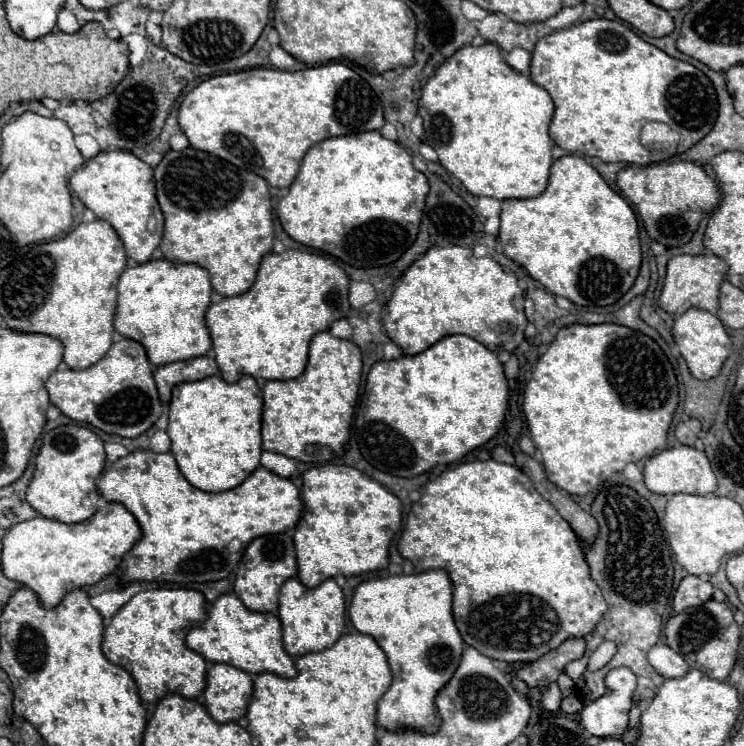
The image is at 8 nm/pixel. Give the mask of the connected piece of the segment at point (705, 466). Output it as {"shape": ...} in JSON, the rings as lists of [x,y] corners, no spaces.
{"shape":[[[691,446],[669,448],[669,450],[663,450],[663,452],[655,454],[653,458],[649,458],[643,468],[643,482],[653,494],[665,494],[665,496],[679,494],[679,492],[703,496],[703,494],[715,492],[715,488],[717,488],[717,480],[715,480],[715,474],[711,470],[711,464],[709,464],[705,452],[699,452]]]}

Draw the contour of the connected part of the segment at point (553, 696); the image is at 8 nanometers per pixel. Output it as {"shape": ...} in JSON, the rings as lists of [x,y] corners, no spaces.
{"shape":[[[549,684],[547,690],[543,692],[543,698],[541,698],[541,704],[545,710],[559,710],[559,704],[561,704],[561,690],[557,684]]]}

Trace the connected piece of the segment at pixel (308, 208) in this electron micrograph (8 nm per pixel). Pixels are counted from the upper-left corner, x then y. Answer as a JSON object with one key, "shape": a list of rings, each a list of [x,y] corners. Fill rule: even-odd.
{"shape":[[[373,130],[327,138],[315,144],[305,154],[299,174],[293,180],[287,196],[279,200],[277,216],[283,230],[303,246],[357,268],[387,266],[397,262],[401,254],[415,242],[427,192],[427,178],[413,168],[411,154],[401,144],[391,142]]]}

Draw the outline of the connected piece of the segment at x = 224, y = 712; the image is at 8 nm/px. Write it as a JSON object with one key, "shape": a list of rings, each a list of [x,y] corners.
{"shape":[[[213,664],[207,672],[205,708],[217,722],[237,722],[253,696],[253,680],[231,664]]]}

